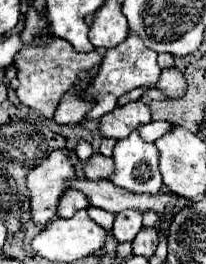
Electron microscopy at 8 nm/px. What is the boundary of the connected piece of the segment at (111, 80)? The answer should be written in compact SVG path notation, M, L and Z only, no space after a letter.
M129 34L125 38L125 42L121 42L119 46L105 52L105 60L99 68L99 74L93 80L93 86L89 88L89 92L93 96L97 96L97 102L95 102L93 110L87 114L87 118L93 120L93 118L101 118L101 116L109 114L117 106L119 96L127 94L129 90L139 88L139 86L153 86L159 80L159 74L161 74L161 68L157 64L157 52L145 48L145 44L141 42L139 36Z

